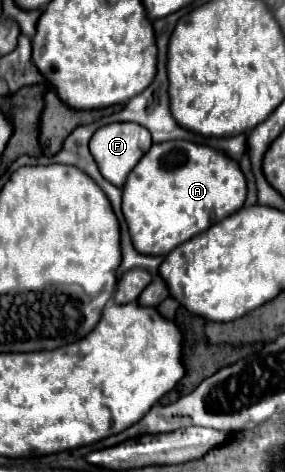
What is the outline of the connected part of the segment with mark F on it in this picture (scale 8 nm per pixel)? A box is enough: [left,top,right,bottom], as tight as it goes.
[89,122,151,188]

